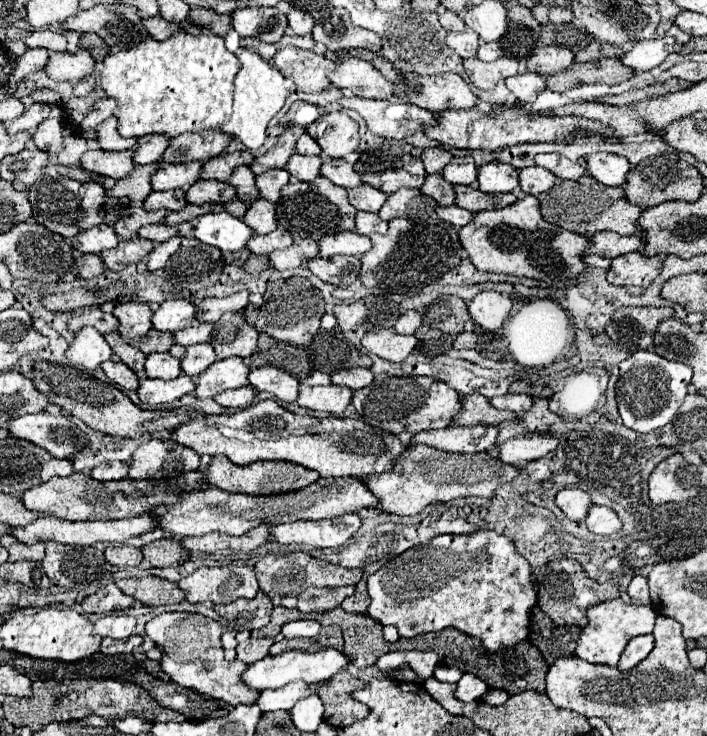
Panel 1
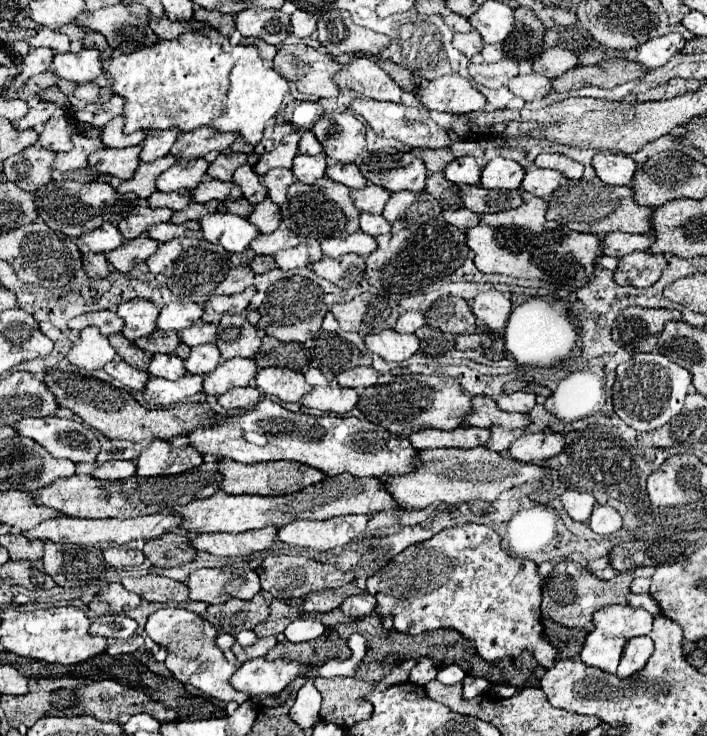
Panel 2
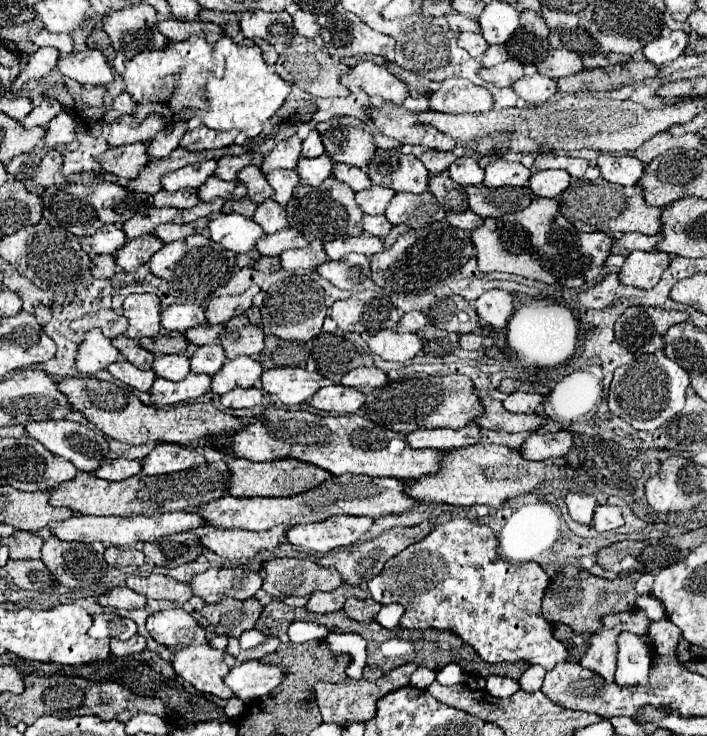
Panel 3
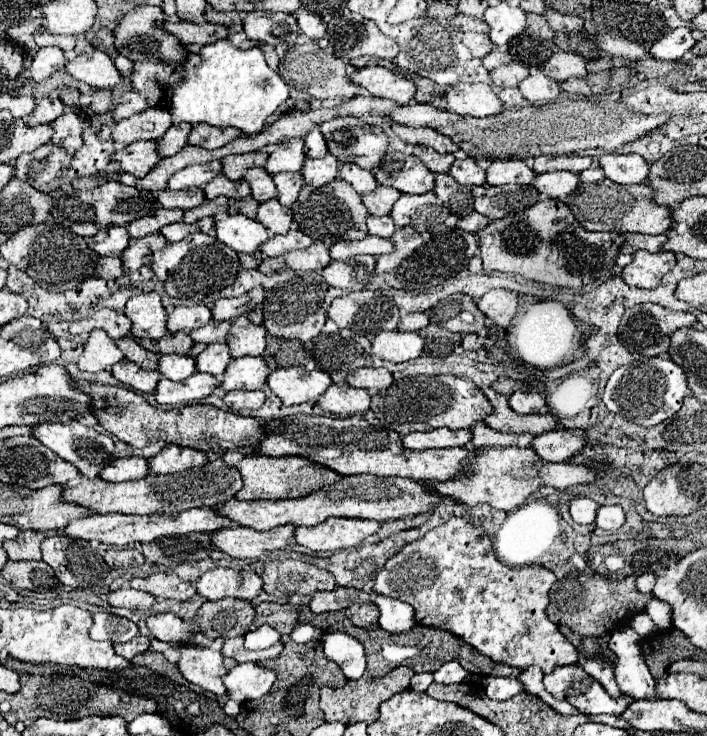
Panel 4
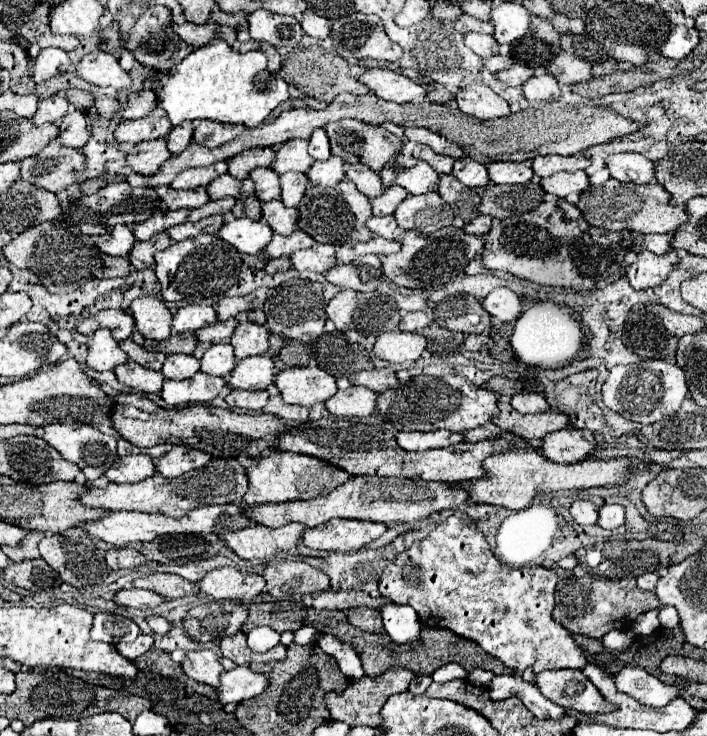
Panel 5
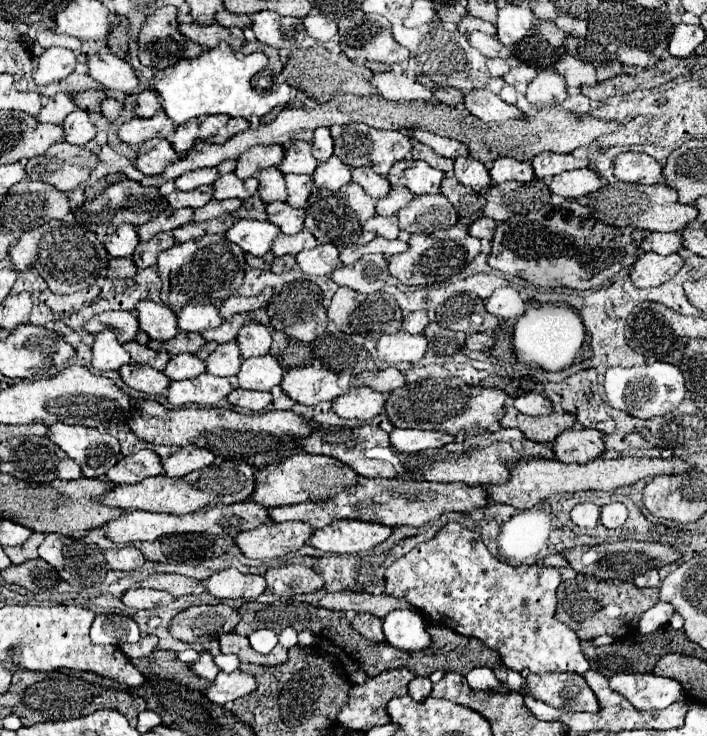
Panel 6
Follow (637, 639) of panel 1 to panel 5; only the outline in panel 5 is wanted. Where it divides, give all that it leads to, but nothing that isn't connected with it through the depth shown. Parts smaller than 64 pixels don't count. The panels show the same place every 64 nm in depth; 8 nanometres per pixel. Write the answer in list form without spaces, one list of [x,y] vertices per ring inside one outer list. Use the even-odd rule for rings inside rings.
[[[612,630],[602,638],[606,648],[616,648],[620,652],[628,650],[634,642],[634,632],[632,630]],[[626,664],[614,676],[614,682],[620,692],[630,694],[638,702],[650,704],[650,706],[664,706],[680,694],[676,684],[672,684],[672,686],[664,684],[658,678],[650,676],[644,668],[638,668],[632,664]]]

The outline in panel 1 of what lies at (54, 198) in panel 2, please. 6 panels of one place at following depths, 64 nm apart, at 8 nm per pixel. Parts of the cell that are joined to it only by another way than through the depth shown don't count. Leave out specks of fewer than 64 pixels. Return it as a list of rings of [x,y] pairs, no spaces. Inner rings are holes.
[[[66,176],[38,180],[32,188],[28,188],[28,200],[32,204],[32,218],[38,224],[44,224],[50,232],[60,236],[76,236],[98,224],[116,224],[116,218],[126,210],[126,204],[120,198],[106,196],[106,190],[98,182],[74,182]]]

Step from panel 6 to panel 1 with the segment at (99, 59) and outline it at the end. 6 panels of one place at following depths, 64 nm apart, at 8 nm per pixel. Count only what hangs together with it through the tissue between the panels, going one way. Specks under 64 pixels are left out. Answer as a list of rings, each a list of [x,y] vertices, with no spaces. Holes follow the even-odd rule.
[[[76,50],[74,54],[70,52],[48,52],[48,64],[44,72],[52,80],[68,80],[76,82],[80,78],[86,78],[88,74],[94,72],[94,58],[88,50]]]

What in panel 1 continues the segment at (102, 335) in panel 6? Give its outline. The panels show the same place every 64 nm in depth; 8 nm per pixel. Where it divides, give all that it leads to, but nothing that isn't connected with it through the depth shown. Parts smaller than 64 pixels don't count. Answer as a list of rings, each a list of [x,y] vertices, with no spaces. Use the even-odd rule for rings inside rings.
[[[92,326],[78,330],[72,344],[66,350],[66,358],[70,360],[70,364],[86,370],[98,368],[102,362],[110,360],[110,356],[112,348],[106,344],[104,336]]]

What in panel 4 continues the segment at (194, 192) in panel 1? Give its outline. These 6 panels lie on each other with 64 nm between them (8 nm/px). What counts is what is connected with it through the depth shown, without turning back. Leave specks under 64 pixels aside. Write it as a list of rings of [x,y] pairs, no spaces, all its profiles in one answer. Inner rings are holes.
[[[224,174],[212,178],[206,186],[204,186],[204,196],[206,200],[214,200],[218,196],[226,196],[226,198],[236,198],[236,186],[232,180],[228,180]]]

